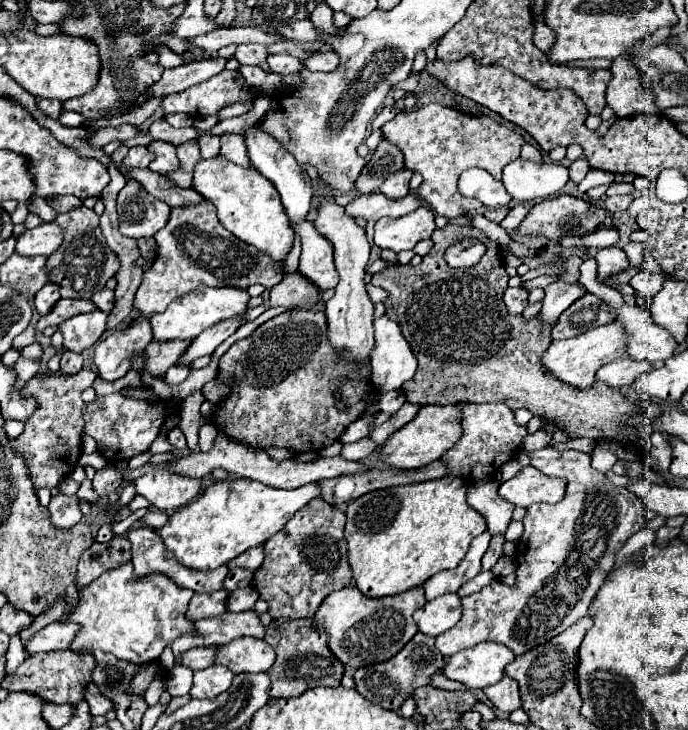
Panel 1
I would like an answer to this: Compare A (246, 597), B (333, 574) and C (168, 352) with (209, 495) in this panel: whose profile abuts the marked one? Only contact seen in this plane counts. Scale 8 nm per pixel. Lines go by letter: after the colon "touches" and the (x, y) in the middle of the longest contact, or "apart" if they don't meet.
A: apart
B: touches (292, 517)
C: apart

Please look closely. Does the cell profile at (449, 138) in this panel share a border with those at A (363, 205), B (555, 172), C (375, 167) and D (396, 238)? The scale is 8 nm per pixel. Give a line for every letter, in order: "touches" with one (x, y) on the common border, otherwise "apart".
A: touches (419, 198)
B: touches (506, 165)
C: touches (399, 149)
D: touches (430, 208)

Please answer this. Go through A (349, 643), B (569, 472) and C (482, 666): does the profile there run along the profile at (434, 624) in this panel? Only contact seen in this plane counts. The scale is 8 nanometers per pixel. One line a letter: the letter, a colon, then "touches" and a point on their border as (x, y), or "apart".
A: touches (414, 613)
B: touches (456, 621)
C: apart

